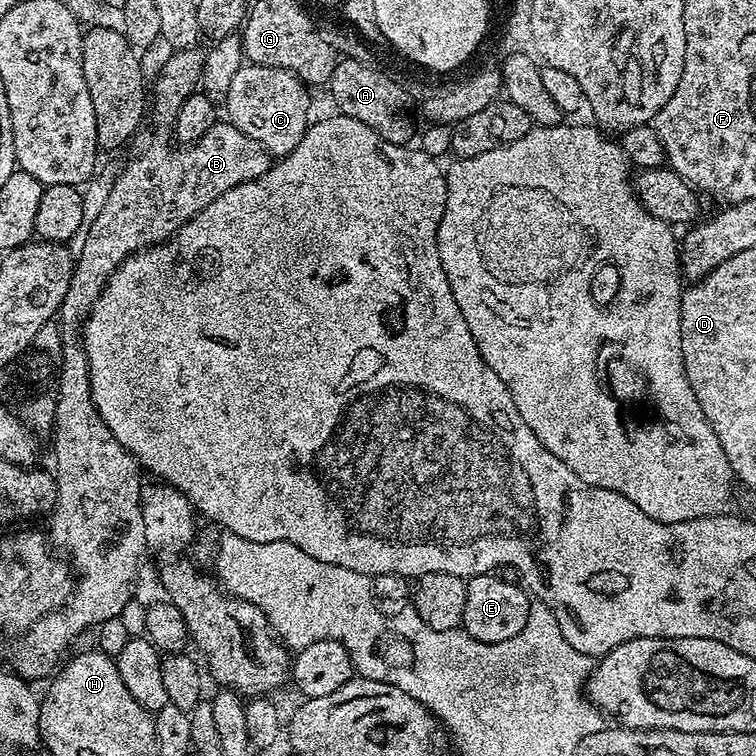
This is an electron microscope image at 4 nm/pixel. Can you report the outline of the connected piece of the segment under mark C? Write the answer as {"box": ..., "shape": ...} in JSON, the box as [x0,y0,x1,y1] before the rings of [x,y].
{"box":[224,63,311,158],"shape":[[[247,63],[239,68],[237,74],[234,74],[233,81],[230,82],[224,111],[228,114],[227,119],[230,124],[262,145],[274,158],[279,158],[292,153],[308,131],[311,119],[309,92],[311,92],[309,87],[290,71],[282,70],[280,67]]]}

